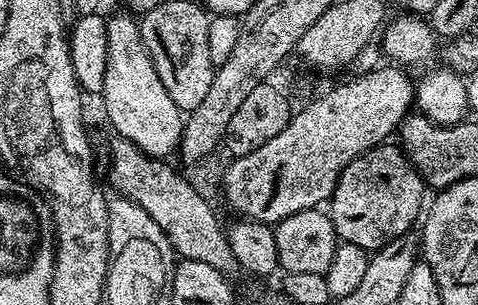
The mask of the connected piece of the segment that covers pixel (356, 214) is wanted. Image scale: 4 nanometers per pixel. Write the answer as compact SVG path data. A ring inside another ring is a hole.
M391 144L376 145L353 159L335 184L329 202L329 216L340 242L348 241L362 249L377 251L408 232L415 220L415 224L420 220L424 208L423 175L398 144Z

